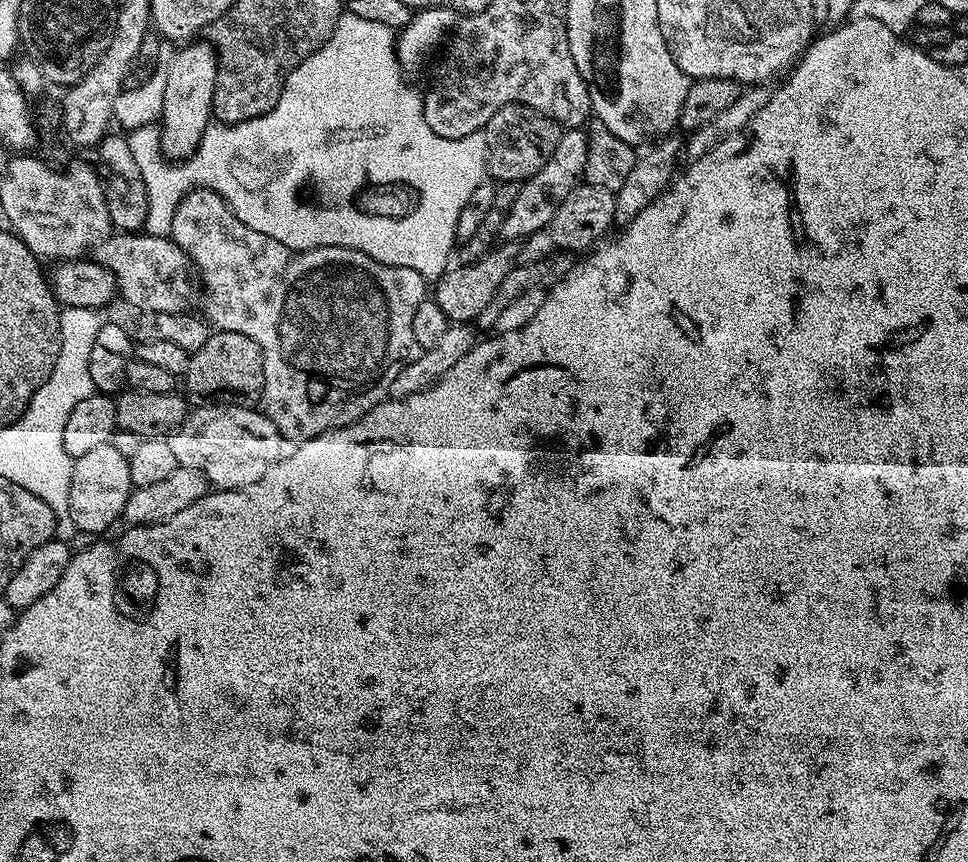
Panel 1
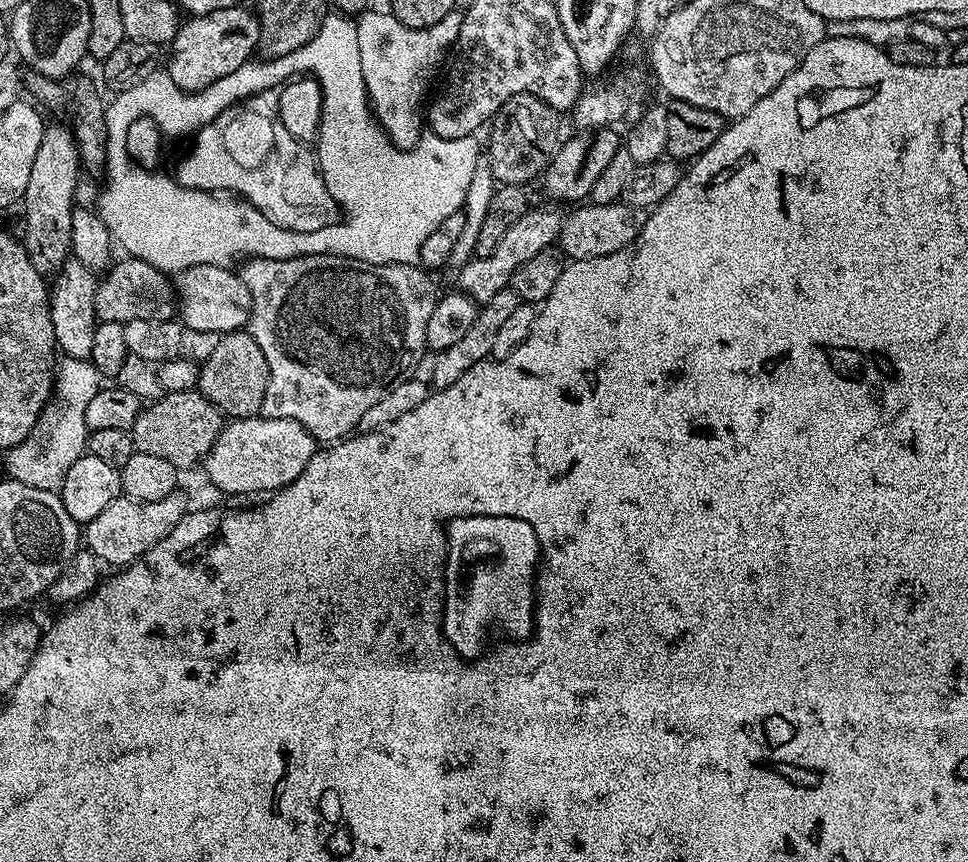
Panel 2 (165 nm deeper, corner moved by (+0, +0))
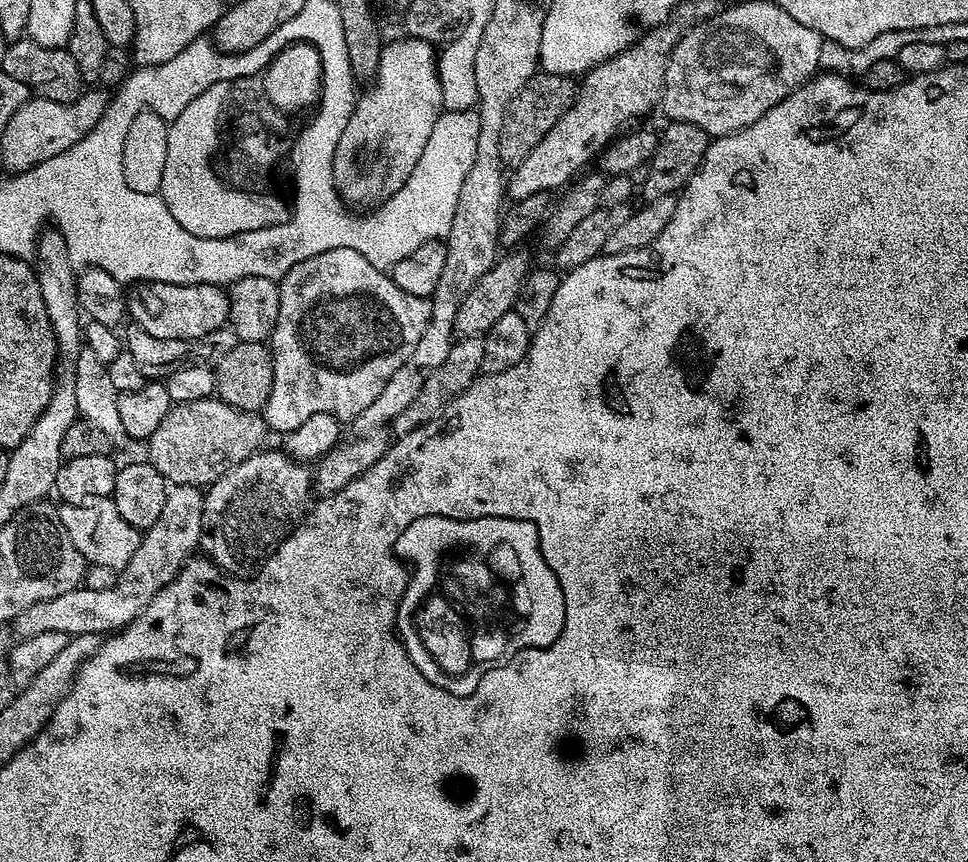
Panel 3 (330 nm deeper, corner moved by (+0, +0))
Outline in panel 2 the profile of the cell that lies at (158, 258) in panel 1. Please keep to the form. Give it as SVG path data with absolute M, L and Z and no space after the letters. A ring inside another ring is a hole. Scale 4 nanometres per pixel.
M190 266L186 270L175 273L174 287L178 301L178 316L186 326L194 330L210 330L227 334L248 328L248 319L252 317L252 299L250 290L246 290L246 282L242 282L239 271L228 266Z

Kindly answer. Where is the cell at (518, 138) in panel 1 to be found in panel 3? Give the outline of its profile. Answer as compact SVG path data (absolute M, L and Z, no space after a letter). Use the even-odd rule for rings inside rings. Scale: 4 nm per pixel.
M537 70L530 77L526 86L522 86L522 90L518 90L518 94L510 102L508 113L502 122L502 138L498 142L498 150L505 169L517 168L526 154L530 154L530 150L534 150L534 146L538 146L538 142L546 138L550 126L554 126L554 122L558 122L558 118L566 114L566 110L576 99L577 91L577 85L571 76Z

